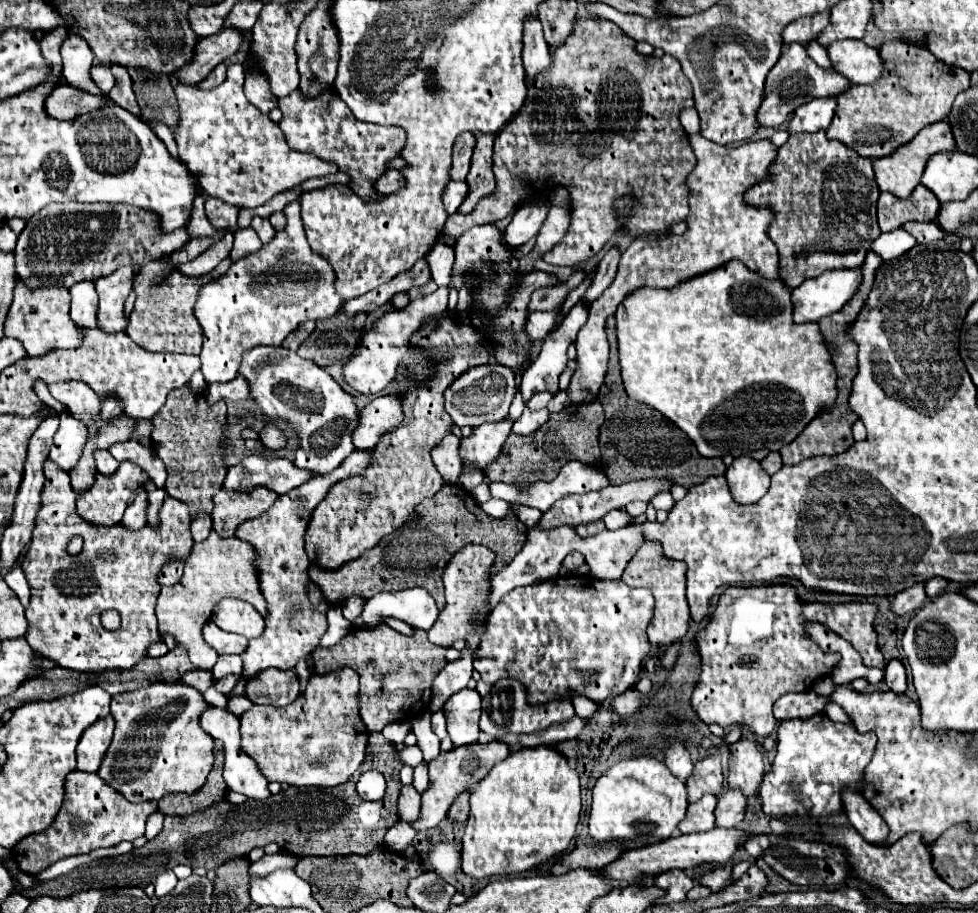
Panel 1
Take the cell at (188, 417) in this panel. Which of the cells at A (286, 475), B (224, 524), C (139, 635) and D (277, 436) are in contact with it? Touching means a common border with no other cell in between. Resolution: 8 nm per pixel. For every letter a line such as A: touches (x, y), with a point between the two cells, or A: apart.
A: touches (223, 479)
B: touches (212, 500)
C: touches (183, 502)
D: apart

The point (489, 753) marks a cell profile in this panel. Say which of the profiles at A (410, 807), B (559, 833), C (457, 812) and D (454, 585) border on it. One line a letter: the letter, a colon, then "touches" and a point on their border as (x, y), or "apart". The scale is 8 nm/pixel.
A: touches (420, 810)
B: touches (490, 770)
C: touches (454, 800)
D: apart

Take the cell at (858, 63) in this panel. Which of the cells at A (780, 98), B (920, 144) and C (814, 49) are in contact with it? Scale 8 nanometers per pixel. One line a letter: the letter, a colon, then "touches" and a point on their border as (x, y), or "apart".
A: touches (842, 75)
B: apart
C: touches (828, 57)

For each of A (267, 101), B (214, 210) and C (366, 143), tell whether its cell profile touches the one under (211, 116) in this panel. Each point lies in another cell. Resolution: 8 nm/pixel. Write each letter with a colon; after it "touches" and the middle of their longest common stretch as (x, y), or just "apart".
A: touches (247, 97)
B: touches (224, 201)
C: touches (305, 152)

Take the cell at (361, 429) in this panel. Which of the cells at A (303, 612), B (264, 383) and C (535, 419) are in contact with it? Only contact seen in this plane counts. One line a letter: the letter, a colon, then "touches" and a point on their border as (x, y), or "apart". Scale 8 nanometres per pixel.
A: touches (362, 450)
B: touches (352, 430)
C: apart

